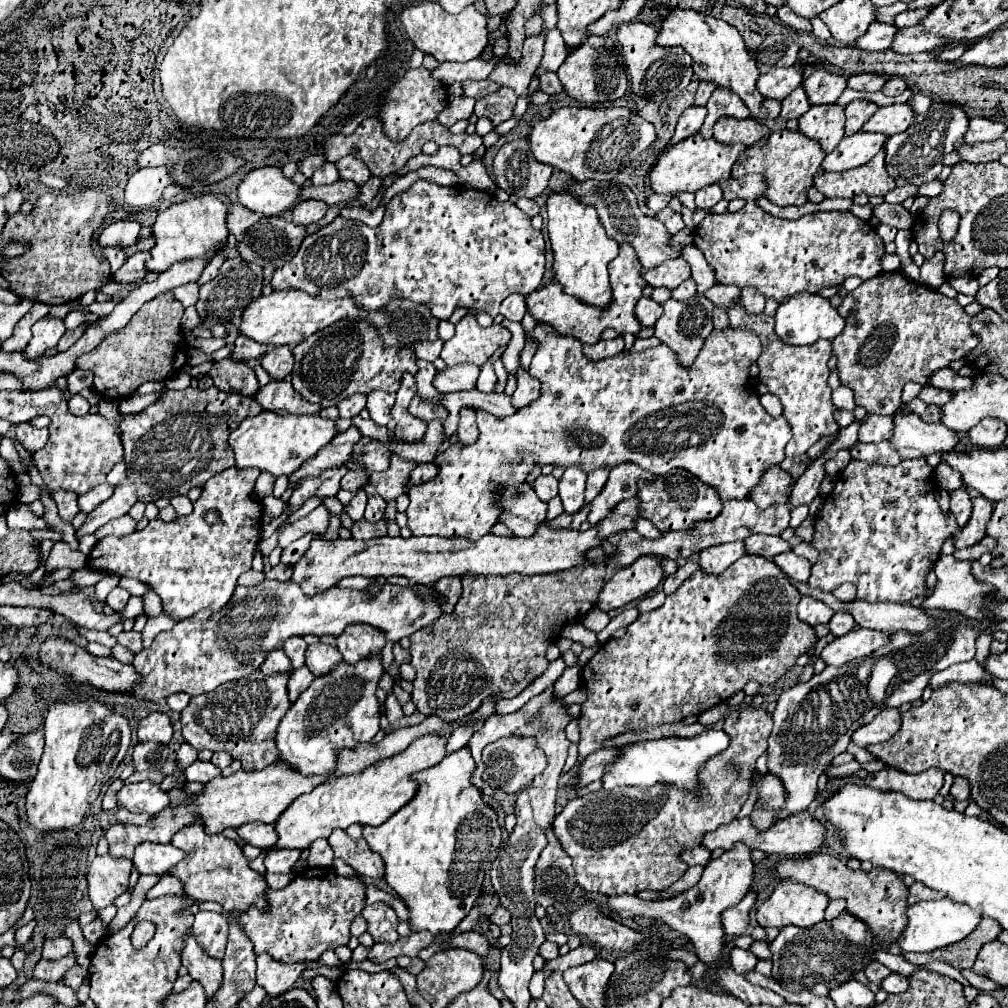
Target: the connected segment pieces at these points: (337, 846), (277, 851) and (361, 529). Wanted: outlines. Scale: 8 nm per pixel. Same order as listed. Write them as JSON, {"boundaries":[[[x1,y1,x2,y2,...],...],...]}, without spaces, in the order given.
{"boundaries":[[[335,830,327,838,327,842,333,848,335,858,341,858,357,874,367,876,367,878,383,878,383,860,379,860,375,856,375,852,371,852,367,848,367,842,363,838,353,840,353,838,347,836,347,832]],[[271,848,265,854,265,868,267,872,277,872,277,874,287,874,291,866,299,860,301,850,297,848]],[[359,520,351,526,351,538,355,540,367,540,367,538,377,538,377,536,387,536,387,520,379,520,379,522,367,522,367,520]]]}

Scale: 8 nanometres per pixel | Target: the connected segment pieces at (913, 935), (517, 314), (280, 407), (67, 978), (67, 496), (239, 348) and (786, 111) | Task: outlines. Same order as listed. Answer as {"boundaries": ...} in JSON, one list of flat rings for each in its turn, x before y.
{"boundaries":[[[951,898,917,902,917,904,909,906,907,914,909,914,909,924,907,924,907,930,903,932,903,940,899,942,903,952,931,952,931,950,955,944,955,942,967,938,983,918,981,908,971,908,971,906,967,906,963,902,955,902]],[[511,294,501,304,501,314,507,320,513,320,513,322,521,322,523,316,525,316,525,312,527,312,525,296,521,296,521,294]],[[271,380,257,392,257,402,267,412,277,414,317,414,319,404,307,404,299,394,293,392,289,380]],[[73,966,65,974,63,974,63,978,61,978,61,982,64,985,71,986,73,990,77,990,79,988,79,984,83,982,83,978,87,976,87,971,80,966]],[[61,488,59,490,47,490,47,492,51,494,53,502,57,504,61,520,71,522,75,518,75,514,79,512,79,508,77,508,77,494,75,492,63,492]],[[237,336,235,344,233,344,231,358,237,362,251,362,251,360,257,360,259,356,263,356,265,352,267,352,265,344,259,344,255,340,247,340,247,336]],[[799,86,799,88,795,88,783,102,781,102,781,116,783,118,801,118,809,108,811,108,811,104,809,104,809,100,807,100,807,94,805,94,805,90]]]}

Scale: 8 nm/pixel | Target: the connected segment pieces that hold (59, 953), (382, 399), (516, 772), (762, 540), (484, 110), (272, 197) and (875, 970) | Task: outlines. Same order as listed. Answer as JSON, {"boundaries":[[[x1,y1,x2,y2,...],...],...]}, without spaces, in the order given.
{"boundaries":[[[57,936,57,938,43,944,43,958,59,960,59,958,67,956,71,950,73,950,73,942,65,936]],[[371,392,371,396,367,396,367,410,371,414,371,420,379,426,387,426,387,422,391,420,389,412,393,408,393,402,395,402,395,394,389,394,389,392]],[[511,736,511,738,499,738,493,744,487,744,483,748,483,764,485,764,483,780,487,786,499,788,503,792,519,792,527,788,531,780,545,770,547,760,545,760,543,750,535,744,535,740]],[[749,536,745,540,745,550,747,550,747,554,773,558,781,552,789,552,791,546,781,536]],[[501,88,501,92,493,92,491,96,479,98,475,104,475,116,485,116,493,122,493,126,499,126,501,122,509,120,513,116,515,108,515,92,511,88]],[[265,166,251,170,237,186,239,202,251,212,277,216,287,212,299,198,301,188,283,176,281,168]],[[869,962,869,964,865,966,865,976,867,976,871,982,875,982,875,984,881,984,883,978,889,976,889,974,891,974,891,970,885,968,881,962]]]}

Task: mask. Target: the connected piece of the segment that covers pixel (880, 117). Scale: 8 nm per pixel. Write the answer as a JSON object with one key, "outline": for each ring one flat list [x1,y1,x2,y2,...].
{"outline":[[893,104,881,106,865,124,863,132,881,132,885,136,893,136,897,132,907,130,913,120,913,108,909,104]]}

